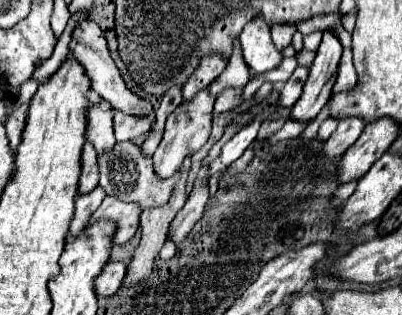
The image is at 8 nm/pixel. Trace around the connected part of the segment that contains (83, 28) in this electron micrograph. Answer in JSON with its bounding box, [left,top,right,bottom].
[69,19,155,115]

